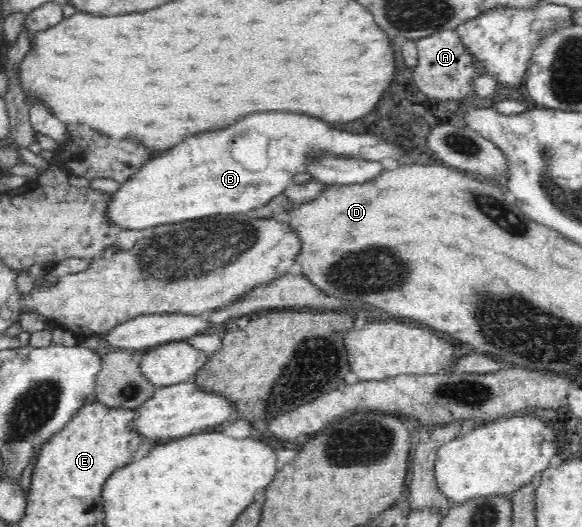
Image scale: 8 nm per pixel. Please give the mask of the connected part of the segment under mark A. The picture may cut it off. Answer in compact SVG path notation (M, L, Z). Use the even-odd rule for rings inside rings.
M455 29L437 31L415 41L418 55L417 65L412 68L412 78L421 92L435 101L463 100L475 95L475 80L482 75L475 66L477 59L463 44L461 33Z

